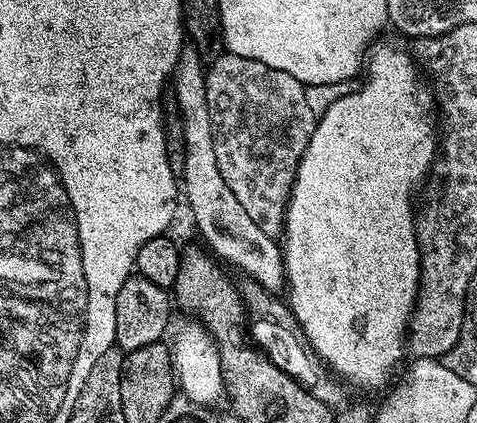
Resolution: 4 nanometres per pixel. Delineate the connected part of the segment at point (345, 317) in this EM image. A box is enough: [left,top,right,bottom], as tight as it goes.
[280,41,440,387]

